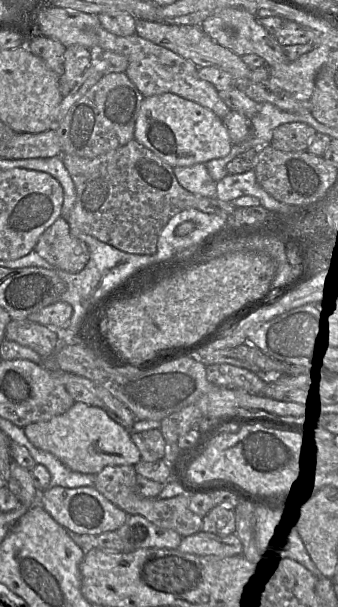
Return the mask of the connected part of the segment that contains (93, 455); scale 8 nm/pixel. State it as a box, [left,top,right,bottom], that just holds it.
[23,402,141,475]

